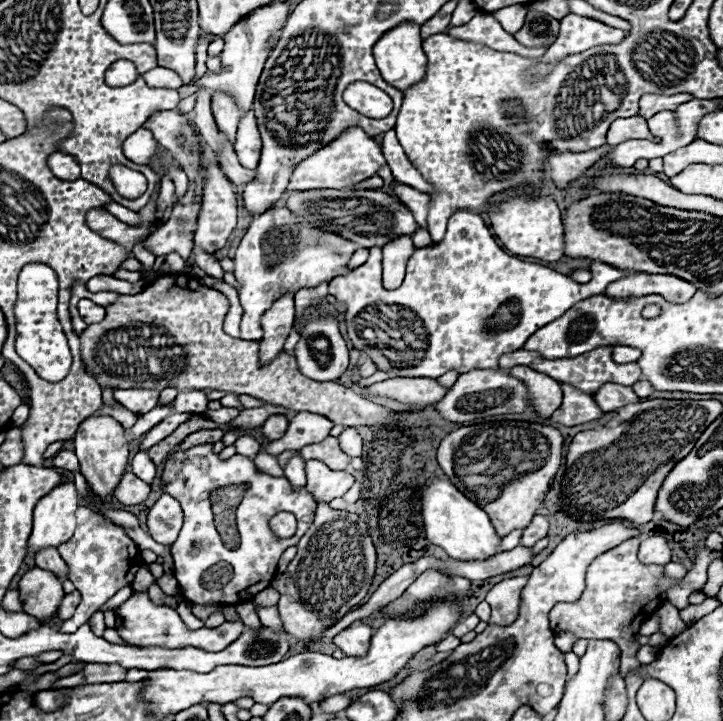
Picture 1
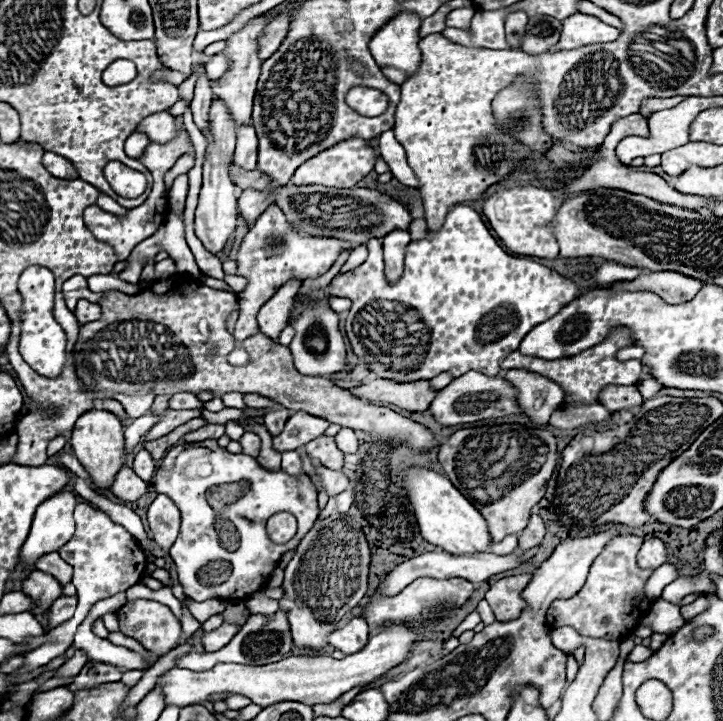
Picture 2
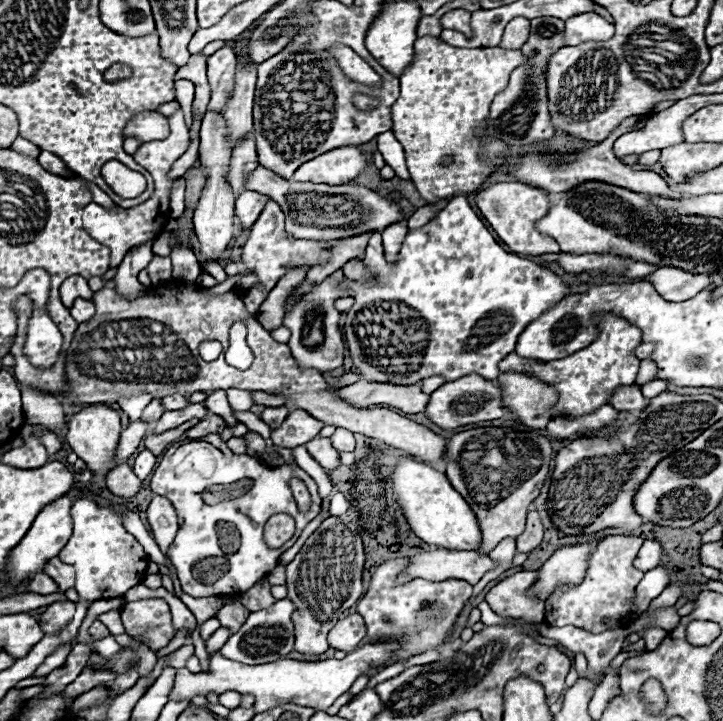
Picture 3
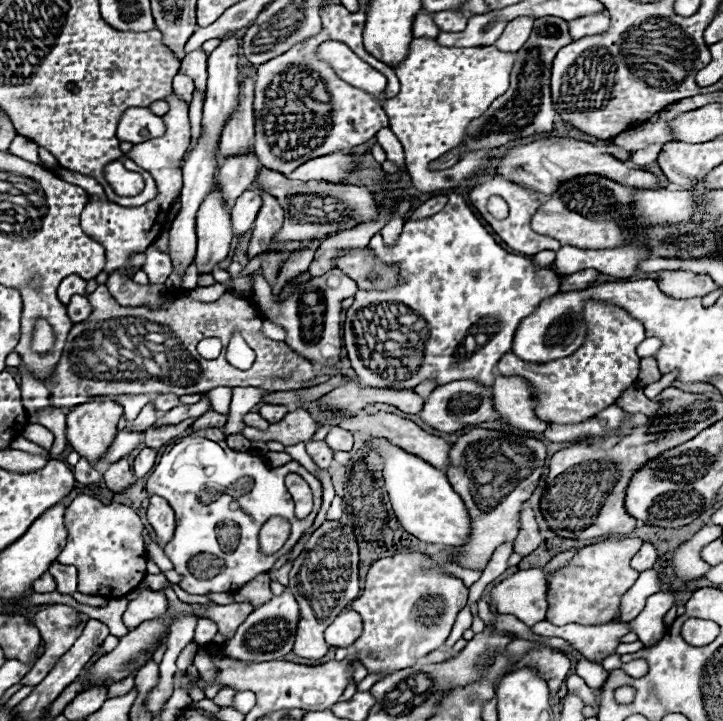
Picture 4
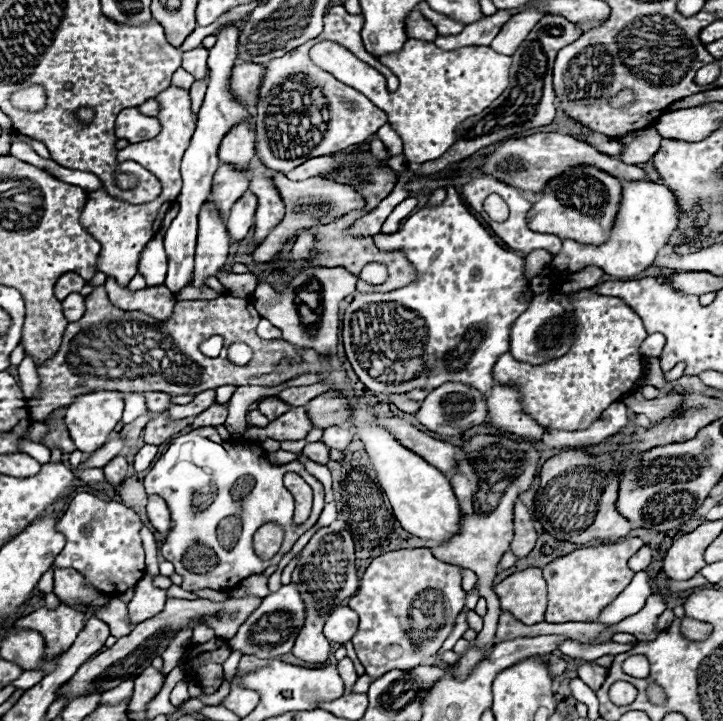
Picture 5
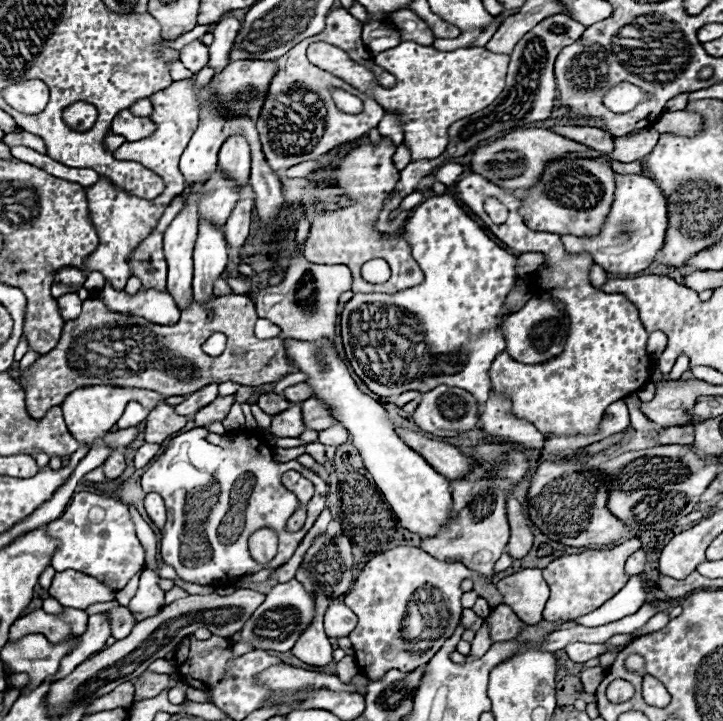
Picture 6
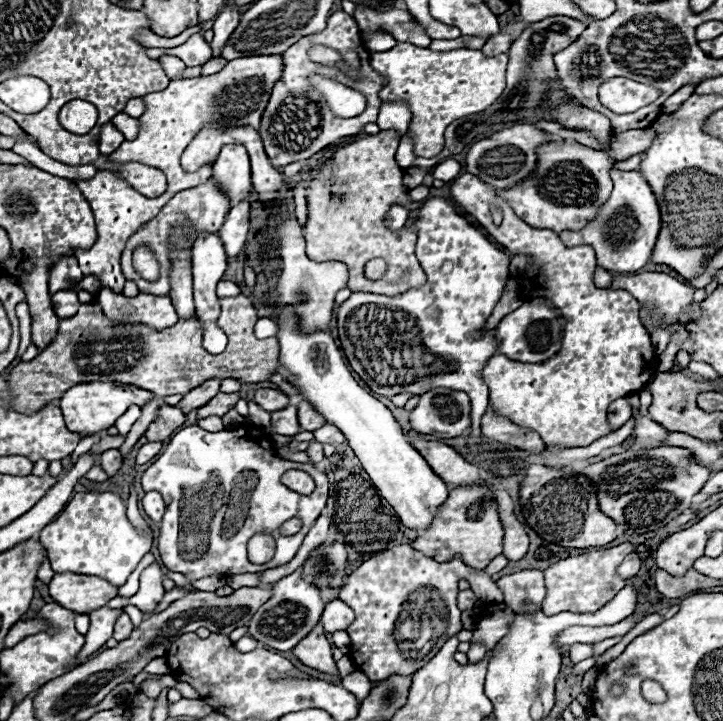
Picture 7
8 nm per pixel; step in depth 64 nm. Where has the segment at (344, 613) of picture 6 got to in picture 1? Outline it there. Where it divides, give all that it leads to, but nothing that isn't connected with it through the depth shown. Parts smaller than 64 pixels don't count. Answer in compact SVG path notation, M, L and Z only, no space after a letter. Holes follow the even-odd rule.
M354 622L344 632L336 634L332 642L346 654L346 656L364 656L368 652L368 644L372 638L372 628L364 622Z

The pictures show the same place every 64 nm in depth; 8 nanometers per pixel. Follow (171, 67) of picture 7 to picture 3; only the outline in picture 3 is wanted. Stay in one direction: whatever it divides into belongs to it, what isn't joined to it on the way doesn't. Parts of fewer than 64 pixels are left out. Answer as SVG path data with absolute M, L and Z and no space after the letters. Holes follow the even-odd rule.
M176 80L176 100L184 110L185 122L189 129L193 122L192 100L194 100L194 84L188 80Z

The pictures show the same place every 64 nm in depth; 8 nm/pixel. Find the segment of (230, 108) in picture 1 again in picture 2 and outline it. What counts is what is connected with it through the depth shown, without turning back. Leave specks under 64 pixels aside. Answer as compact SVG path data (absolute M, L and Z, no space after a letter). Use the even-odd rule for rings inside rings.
M216 100L210 106L208 114L208 126L210 132L206 134L206 154L204 154L204 164L202 164L202 190L198 198L198 208L196 208L196 236L202 240L204 248L212 254L218 254L228 238L232 236L236 228L236 186L230 180L230 160L234 154L234 144L236 144L236 126L232 122L232 116L228 114L228 108L224 108L222 100Z

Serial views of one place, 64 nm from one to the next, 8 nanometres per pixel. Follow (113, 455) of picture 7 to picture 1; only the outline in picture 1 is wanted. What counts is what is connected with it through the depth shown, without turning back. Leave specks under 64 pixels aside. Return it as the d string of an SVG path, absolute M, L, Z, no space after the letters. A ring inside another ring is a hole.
M124 472L116 490L114 490L114 496L130 506L130 504L140 504L148 498L148 492L150 492L150 484L142 482L138 476L134 476L132 472Z

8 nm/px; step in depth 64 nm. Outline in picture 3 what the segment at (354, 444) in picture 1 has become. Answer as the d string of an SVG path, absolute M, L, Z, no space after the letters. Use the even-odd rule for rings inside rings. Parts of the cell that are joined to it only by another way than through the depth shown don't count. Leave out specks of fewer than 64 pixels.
M336 428L336 432L330 436L330 442L338 452L352 452L354 444L356 444L354 434L344 430L344 428Z

